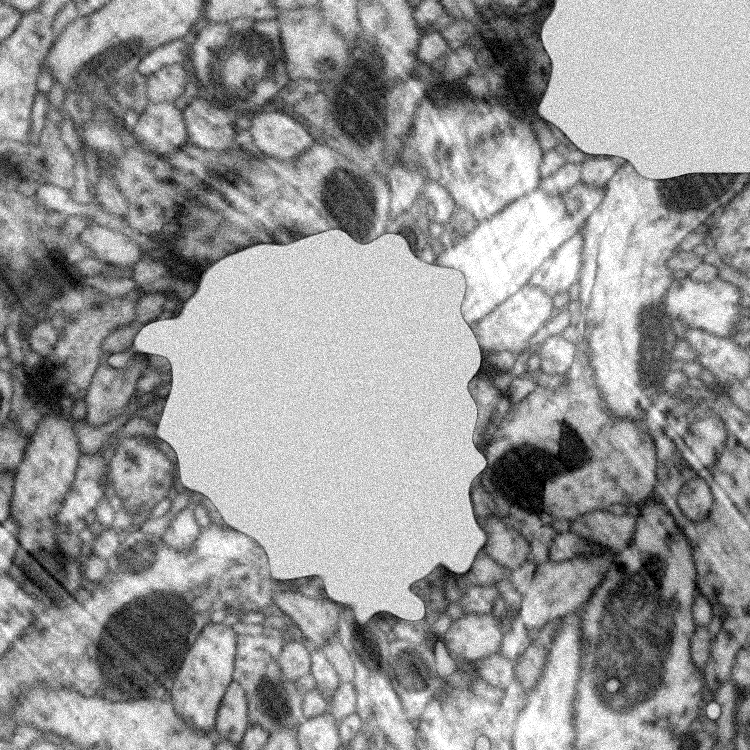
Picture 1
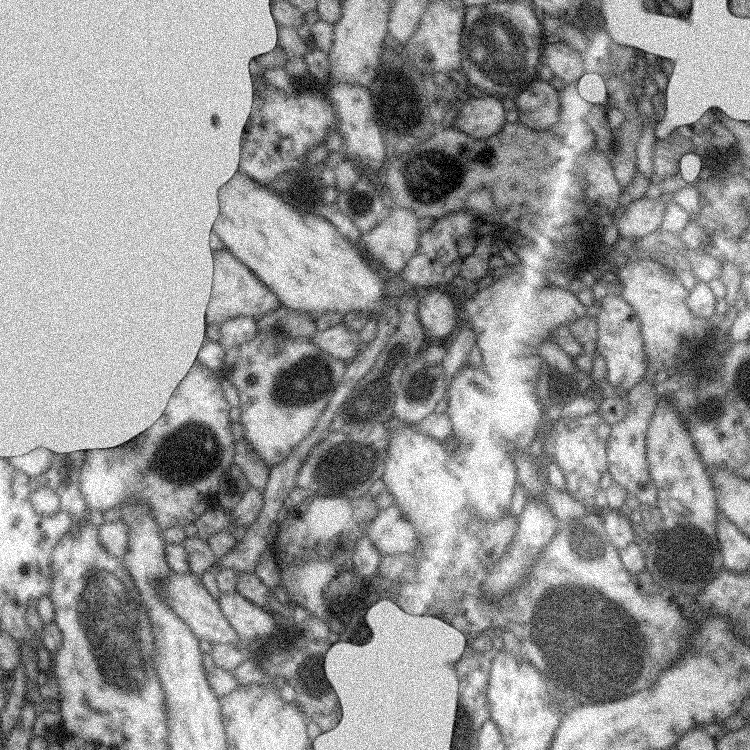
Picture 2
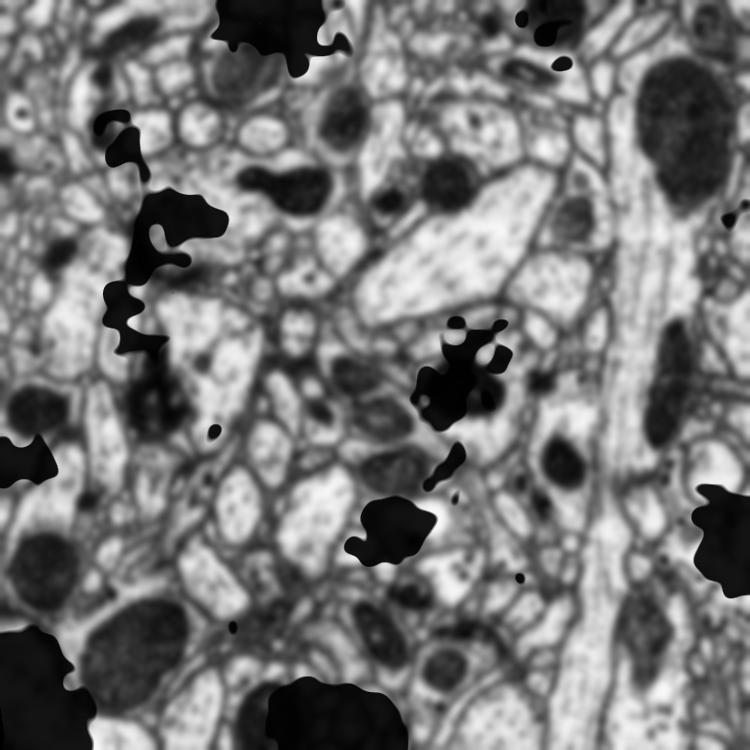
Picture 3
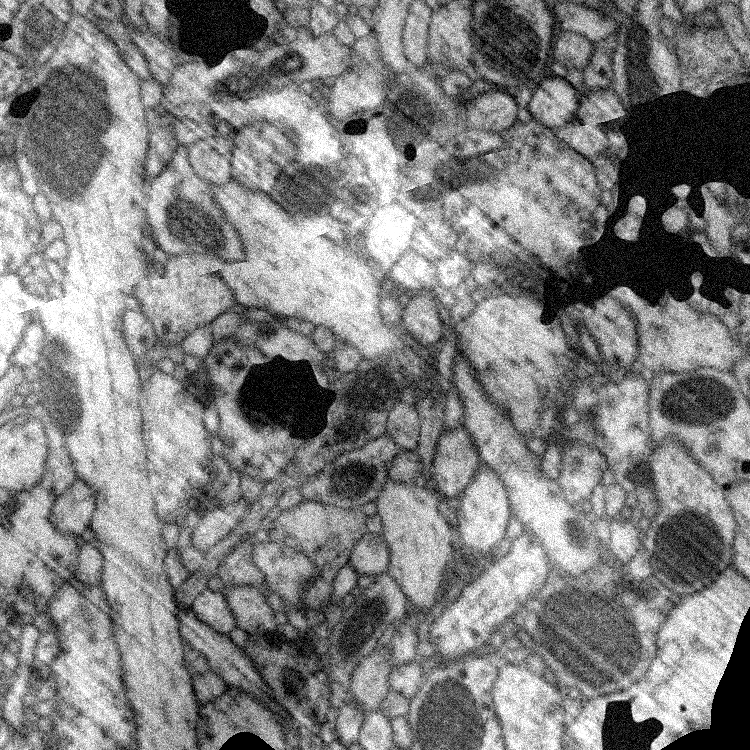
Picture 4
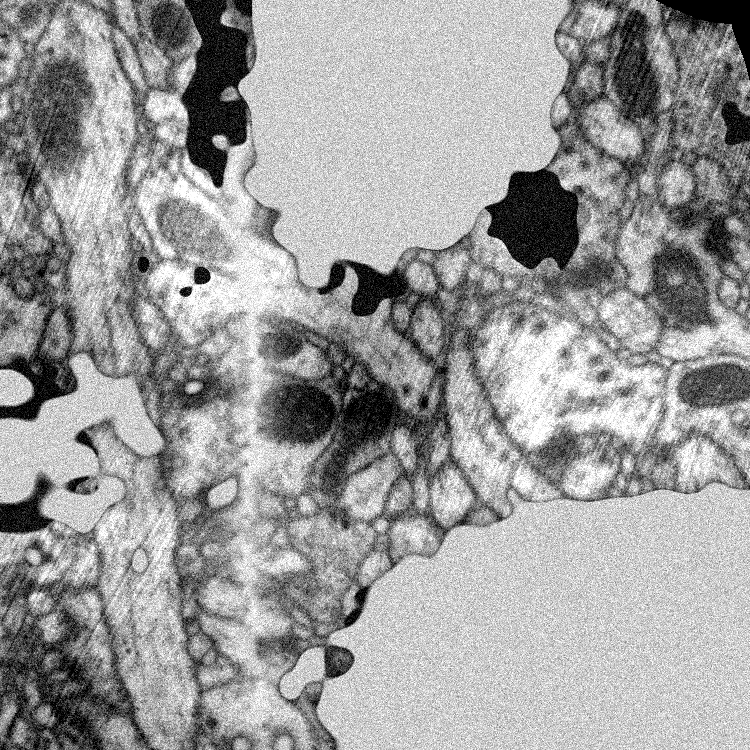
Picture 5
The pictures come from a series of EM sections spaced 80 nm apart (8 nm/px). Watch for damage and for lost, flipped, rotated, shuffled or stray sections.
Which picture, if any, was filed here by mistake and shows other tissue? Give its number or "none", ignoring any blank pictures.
none

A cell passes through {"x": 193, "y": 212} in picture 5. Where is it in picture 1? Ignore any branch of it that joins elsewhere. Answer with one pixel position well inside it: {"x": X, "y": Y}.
{"x": 560, "y": 271}

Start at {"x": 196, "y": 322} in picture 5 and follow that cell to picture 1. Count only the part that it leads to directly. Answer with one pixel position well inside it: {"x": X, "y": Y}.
{"x": 513, "y": 324}

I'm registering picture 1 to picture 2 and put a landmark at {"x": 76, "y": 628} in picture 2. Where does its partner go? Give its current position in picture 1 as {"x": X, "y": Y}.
{"x": 672, "y": 639}

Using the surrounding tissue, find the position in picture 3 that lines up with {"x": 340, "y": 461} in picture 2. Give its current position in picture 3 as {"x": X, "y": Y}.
{"x": 409, "y": 467}

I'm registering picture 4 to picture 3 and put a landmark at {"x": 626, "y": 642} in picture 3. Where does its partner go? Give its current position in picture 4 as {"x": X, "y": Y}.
{"x": 113, "y": 633}

